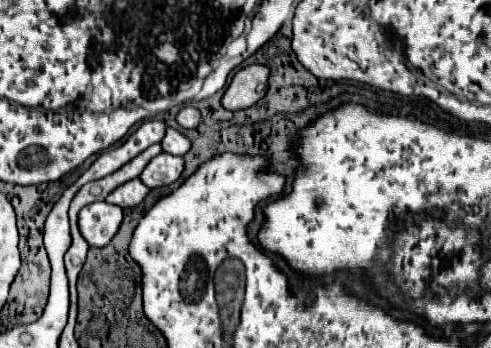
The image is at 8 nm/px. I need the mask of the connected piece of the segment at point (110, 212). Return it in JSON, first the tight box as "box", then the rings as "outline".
{"box":[78,202,122,248],"outline":[[[92,202],[80,210],[78,226],[90,246],[102,248],[118,232],[122,218],[122,208],[108,202]]]}

